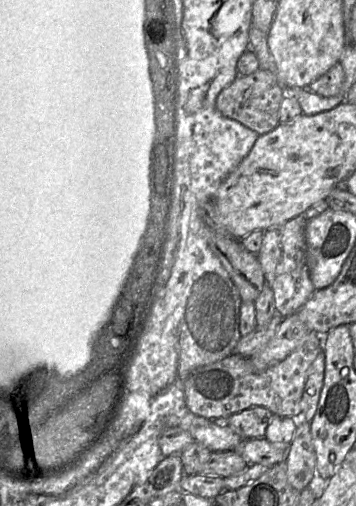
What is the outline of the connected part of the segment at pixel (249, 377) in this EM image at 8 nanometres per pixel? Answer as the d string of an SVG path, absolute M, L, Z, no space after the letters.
M309 332L303 342L283 361L264 371L257 370L251 357L231 354L217 362L194 369L184 382L187 409L209 420L228 419L251 407L267 408L274 416L297 419L312 363L323 349L323 338Z

